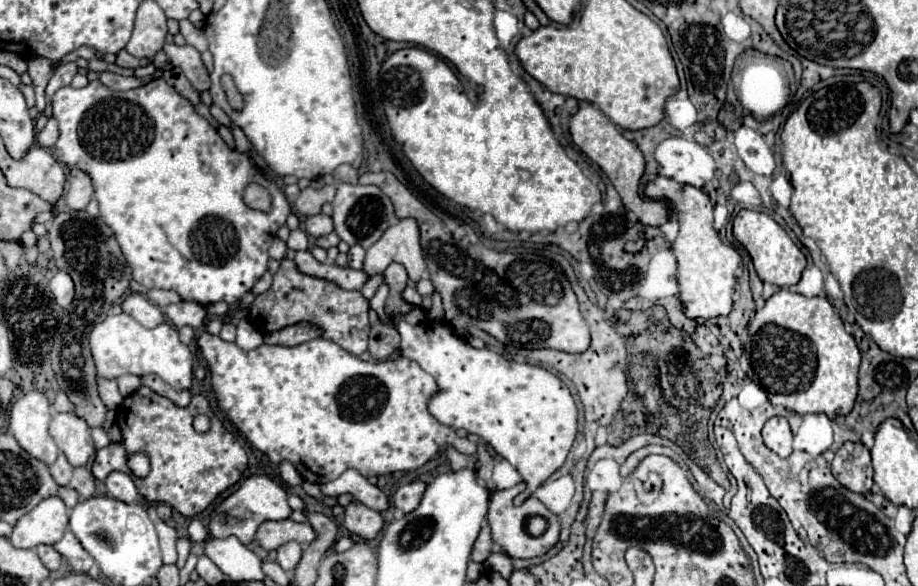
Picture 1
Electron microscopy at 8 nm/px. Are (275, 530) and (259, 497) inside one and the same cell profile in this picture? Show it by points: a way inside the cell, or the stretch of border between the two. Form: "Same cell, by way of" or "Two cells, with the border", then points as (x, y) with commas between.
Two cells, with the border (255, 543), (257, 529), (263, 523), (265, 523), (265, 521), (283, 521), (283, 519), (290, 519)

